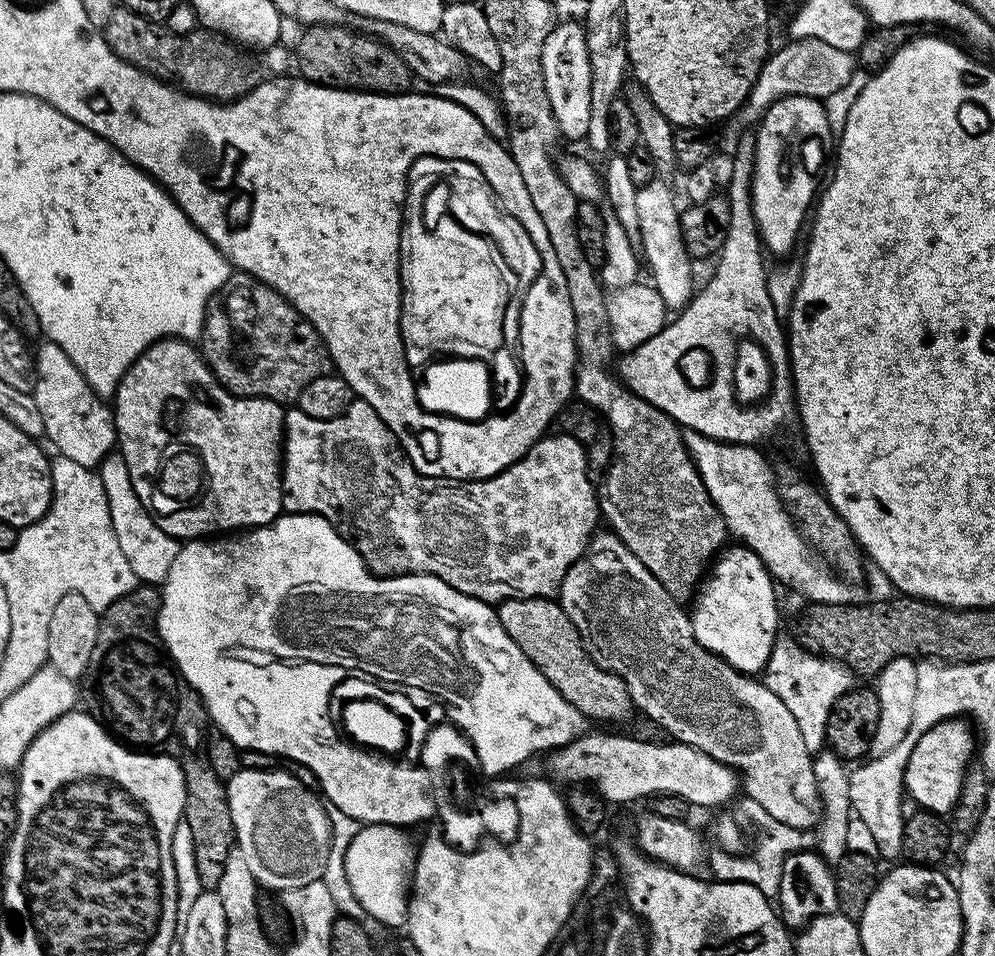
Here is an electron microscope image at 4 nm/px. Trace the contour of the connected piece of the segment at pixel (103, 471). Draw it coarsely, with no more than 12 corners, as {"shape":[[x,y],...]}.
{"shape":[[119,454],[98,465],[118,546],[137,581],[163,585],[181,541],[134,494]]}

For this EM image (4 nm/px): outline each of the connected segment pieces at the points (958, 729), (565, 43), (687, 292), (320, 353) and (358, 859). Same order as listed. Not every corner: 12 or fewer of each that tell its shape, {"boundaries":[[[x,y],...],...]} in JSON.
{"boundaries":[[[960,718],[926,730],[904,791],[941,818],[959,802],[974,756]],[[560,22],[542,50],[559,135],[587,137],[590,59],[579,23]],[[662,178],[637,189],[638,239],[665,309],[692,299],[680,210]],[[233,279],[198,351],[236,396],[281,406],[329,367],[282,294]],[[365,824],[345,856],[362,910],[408,922],[416,852],[403,827]]]}

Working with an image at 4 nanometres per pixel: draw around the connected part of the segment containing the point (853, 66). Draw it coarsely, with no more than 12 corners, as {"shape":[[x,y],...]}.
{"shape":[[818,38],[771,53],[736,111],[744,128],[781,96],[823,101],[857,57]]}

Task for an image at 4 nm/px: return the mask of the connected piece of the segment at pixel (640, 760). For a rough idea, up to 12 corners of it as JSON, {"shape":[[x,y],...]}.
{"shape":[[589,731],[547,777],[628,804],[657,792],[712,808],[733,769],[689,744]]}

